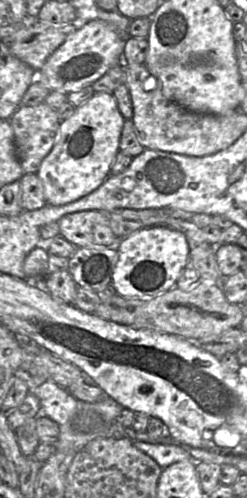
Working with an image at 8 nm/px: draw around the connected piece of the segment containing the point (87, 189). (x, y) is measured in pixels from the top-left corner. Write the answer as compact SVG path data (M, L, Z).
M106 92L94 93L75 109L71 117L61 121L56 143L36 173L43 183L48 205L62 206L74 202L96 190L108 178L120 151L124 122L116 99Z

